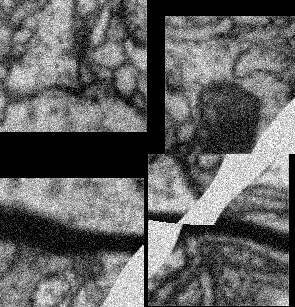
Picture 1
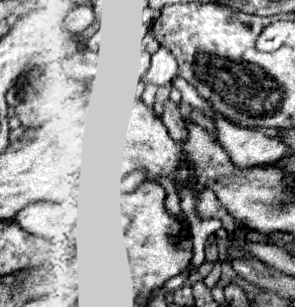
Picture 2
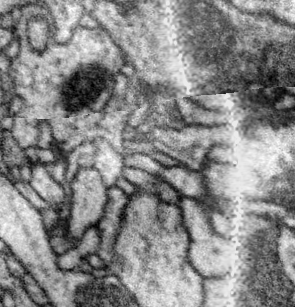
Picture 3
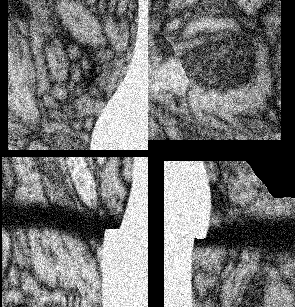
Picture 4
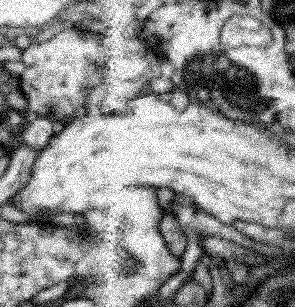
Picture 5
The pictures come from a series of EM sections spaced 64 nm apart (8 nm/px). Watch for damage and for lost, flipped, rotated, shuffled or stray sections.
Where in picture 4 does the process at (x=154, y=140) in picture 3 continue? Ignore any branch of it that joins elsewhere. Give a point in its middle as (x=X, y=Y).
(x=234, y=290)

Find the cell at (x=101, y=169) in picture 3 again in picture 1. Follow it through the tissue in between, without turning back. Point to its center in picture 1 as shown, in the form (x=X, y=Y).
(x=139, y=56)

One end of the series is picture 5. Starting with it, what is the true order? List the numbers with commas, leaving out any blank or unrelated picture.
5, 1, 2, 4, 3

